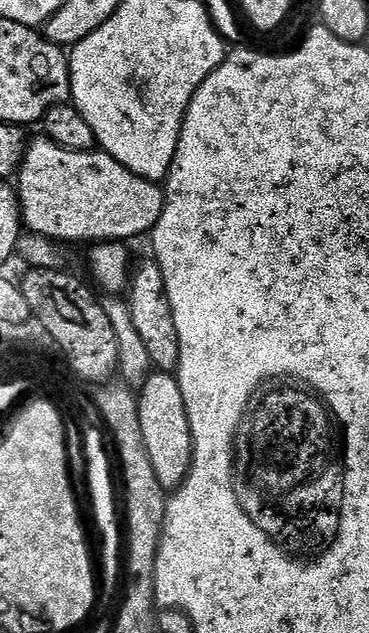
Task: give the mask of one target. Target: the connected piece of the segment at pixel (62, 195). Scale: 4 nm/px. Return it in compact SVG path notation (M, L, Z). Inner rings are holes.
M39 137L27 144L24 152L24 160L20 162L20 170L18 172L18 180L20 179L20 187L18 183L18 198L20 200L20 213L22 223L29 232L34 234L45 235L50 240L63 241L68 243L100 243L103 239L136 239L139 235L147 236L158 225L158 217L162 217L162 209L164 208L164 188L159 182L151 179L143 179L138 177L130 169L126 169L115 159L110 157L106 152L93 149L90 151L71 151L65 147L59 147L53 139L47 137Z

